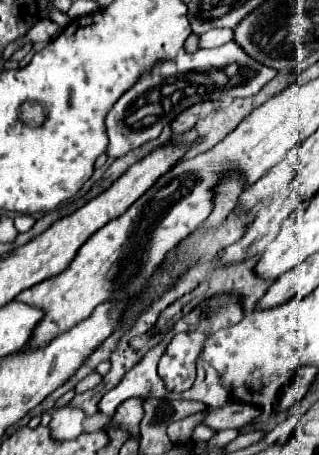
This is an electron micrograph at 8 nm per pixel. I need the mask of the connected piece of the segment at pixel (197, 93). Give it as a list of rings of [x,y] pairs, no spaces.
[[[230,41],[216,49],[200,49],[196,53],[180,51],[172,63],[160,63],[148,79],[140,79],[136,87],[130,87],[110,109],[106,115],[106,127],[108,127],[108,155],[110,157],[122,157],[128,151],[138,149],[146,141],[156,139],[164,125],[172,123],[176,115],[180,115],[190,105],[196,105],[200,101],[218,101],[222,97],[250,97],[256,95],[270,79],[278,75],[276,69],[262,65],[260,61],[252,59],[244,53],[244,49]]]

